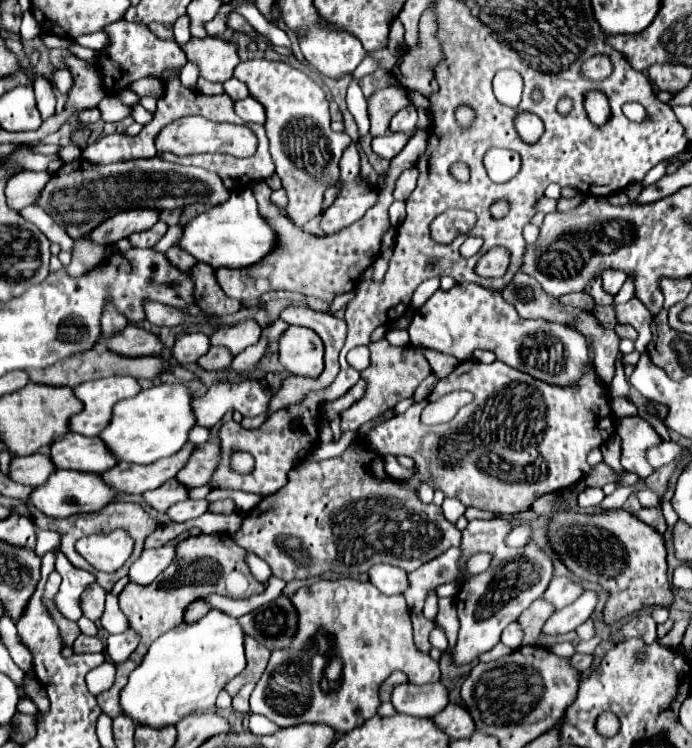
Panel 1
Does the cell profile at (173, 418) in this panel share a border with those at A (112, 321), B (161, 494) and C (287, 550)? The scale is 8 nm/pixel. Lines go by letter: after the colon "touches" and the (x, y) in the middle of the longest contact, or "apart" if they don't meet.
A: apart
B: apart
C: apart

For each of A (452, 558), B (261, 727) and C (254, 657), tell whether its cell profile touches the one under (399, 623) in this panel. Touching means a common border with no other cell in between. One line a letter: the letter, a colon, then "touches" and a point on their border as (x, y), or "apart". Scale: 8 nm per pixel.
A: touches (406, 602)
B: touches (265, 717)
C: touches (265, 666)

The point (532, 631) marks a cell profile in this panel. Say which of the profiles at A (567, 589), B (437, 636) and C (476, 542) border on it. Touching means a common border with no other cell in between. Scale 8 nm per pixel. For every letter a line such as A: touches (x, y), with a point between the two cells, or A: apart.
A: touches (549, 603)
B: apart
C: touches (528, 607)

